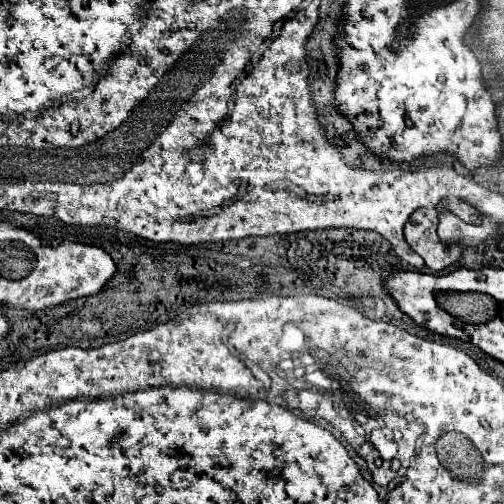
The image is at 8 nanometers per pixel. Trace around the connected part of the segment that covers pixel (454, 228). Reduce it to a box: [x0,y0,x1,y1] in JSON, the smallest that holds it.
[438,211,498,247]

